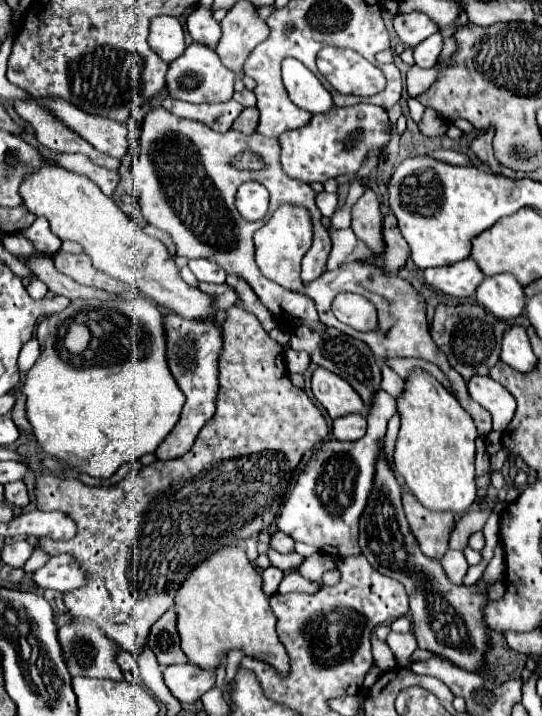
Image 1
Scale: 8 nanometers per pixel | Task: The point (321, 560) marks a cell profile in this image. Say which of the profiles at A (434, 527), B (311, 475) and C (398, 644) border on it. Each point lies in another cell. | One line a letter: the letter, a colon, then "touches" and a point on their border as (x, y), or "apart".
A: apart
B: touches (327, 554)
C: apart

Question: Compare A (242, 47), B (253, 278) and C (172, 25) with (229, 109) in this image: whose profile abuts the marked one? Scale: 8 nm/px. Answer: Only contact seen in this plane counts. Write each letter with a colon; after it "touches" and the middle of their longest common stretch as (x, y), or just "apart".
A: apart
B: touches (194, 120)
C: apart

